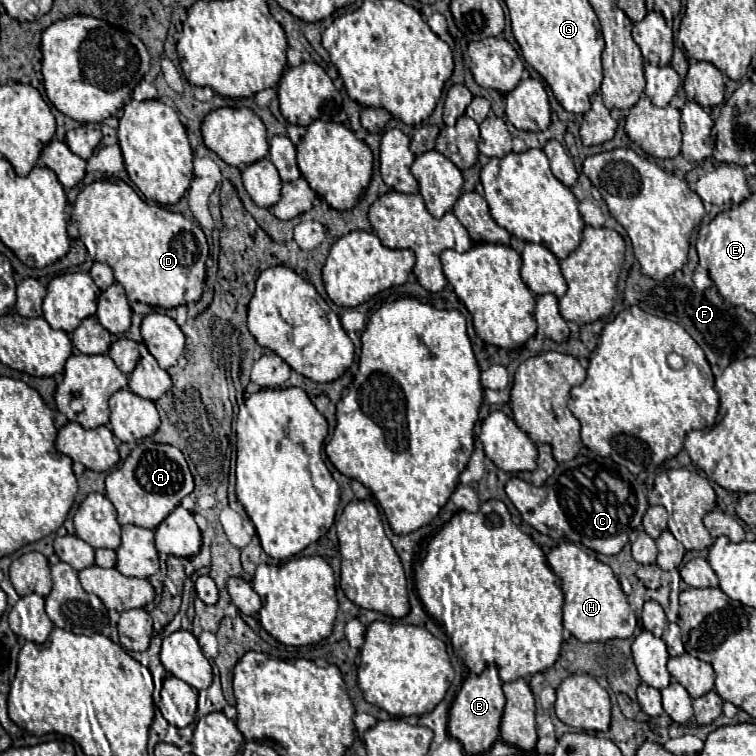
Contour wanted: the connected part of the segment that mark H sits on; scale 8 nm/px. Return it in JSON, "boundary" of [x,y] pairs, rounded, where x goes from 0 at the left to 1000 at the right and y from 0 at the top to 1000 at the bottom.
{"boundary":[[[741,718],[725,731],[725,745],[743,769],[746,795],[745,828],[767,848],[804,848],[836,843],[841,832],[841,813],[828,795],[828,787],[812,763],[810,753],[778,734],[759,718]]]}

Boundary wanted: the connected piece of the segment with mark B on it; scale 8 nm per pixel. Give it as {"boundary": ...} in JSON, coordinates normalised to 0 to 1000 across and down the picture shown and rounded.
{"boundary":[[[646,880],[638,893],[619,896],[606,914],[598,938],[595,938],[595,954],[593,954],[593,970],[603,975],[614,993],[622,999],[646,993],[653,980],[661,975],[661,951],[667,940],[667,917],[664,917],[664,901],[659,896],[659,885],[653,880]]]}

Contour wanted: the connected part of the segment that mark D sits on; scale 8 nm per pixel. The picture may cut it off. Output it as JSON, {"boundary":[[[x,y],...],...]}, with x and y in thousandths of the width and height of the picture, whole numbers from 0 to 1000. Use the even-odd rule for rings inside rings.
{"boundary":[[[138,237],[114,245],[103,255],[93,292],[103,300],[116,337],[148,353],[169,398],[230,409],[265,396],[275,321],[270,308],[259,303],[259,295],[241,282],[228,282],[212,271],[188,266],[161,237]]]}

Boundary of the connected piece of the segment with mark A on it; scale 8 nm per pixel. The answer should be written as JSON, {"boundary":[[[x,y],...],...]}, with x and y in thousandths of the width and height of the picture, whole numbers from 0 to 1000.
{"boundary":[[[183,586],[169,607],[146,623],[140,631],[140,657],[156,676],[159,694],[183,694],[193,700],[206,700],[222,679],[238,668],[238,663],[257,647],[257,634],[251,628],[249,612],[238,594],[230,589],[212,586]]]}

